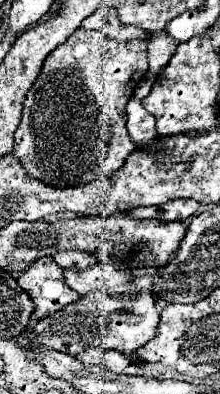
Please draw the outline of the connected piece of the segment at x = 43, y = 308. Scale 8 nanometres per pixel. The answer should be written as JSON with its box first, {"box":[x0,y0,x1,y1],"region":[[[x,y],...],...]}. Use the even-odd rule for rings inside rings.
{"box":[18,256,80,320],"region":[[[50,256],[38,260],[32,268],[28,268],[28,272],[22,272],[18,284],[34,302],[32,320],[48,318],[50,314],[62,310],[68,304],[74,304],[80,298],[80,294],[76,294],[66,284],[62,270]]]}

